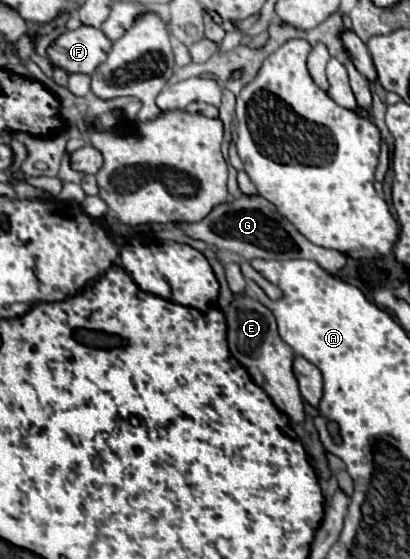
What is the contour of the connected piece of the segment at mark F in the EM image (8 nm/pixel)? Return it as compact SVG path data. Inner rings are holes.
M81 25L75 31L65 31L47 47L47 59L53 67L61 67L69 75L91 75L99 63L107 59L111 41L101 29Z

